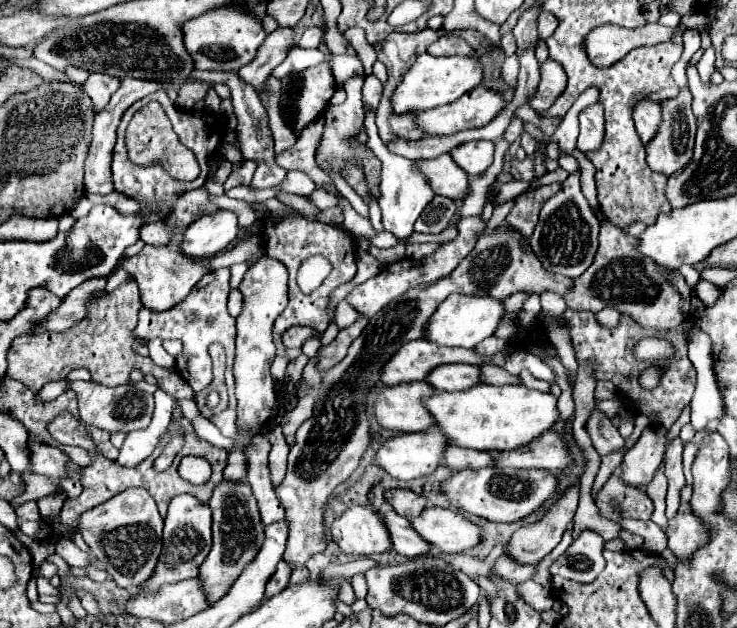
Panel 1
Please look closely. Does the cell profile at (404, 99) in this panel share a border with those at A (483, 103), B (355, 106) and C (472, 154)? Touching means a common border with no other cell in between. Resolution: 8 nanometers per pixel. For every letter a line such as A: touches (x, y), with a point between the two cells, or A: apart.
A: touches (452, 101)
B: apart
C: apart

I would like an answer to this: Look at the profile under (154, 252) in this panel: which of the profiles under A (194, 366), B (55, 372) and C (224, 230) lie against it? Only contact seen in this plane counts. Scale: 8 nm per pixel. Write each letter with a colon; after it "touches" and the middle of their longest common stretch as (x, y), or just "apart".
A: touches (183, 298)
B: touches (139, 292)
C: touches (202, 256)

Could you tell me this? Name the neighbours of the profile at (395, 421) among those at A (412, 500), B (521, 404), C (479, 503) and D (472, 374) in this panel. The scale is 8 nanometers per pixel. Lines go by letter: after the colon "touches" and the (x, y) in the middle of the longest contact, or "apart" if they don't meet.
A: apart
B: touches (429, 410)
C: apart
D: touches (431, 385)

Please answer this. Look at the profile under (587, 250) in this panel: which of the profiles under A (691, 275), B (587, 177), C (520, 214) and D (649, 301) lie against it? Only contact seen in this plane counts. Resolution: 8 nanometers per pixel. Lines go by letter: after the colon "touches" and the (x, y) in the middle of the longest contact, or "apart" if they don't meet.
A: apart
B: touches (583, 194)
C: touches (541, 208)
D: touches (594, 255)

